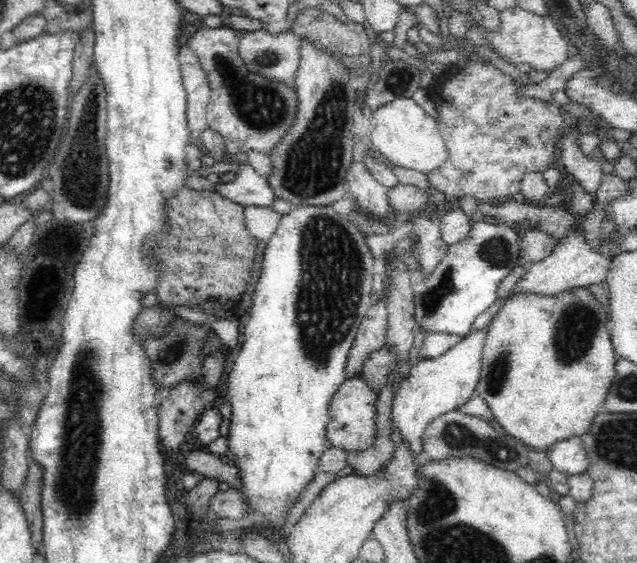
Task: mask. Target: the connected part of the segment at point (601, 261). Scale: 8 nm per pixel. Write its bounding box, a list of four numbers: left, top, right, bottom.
[501,232,616,307]

